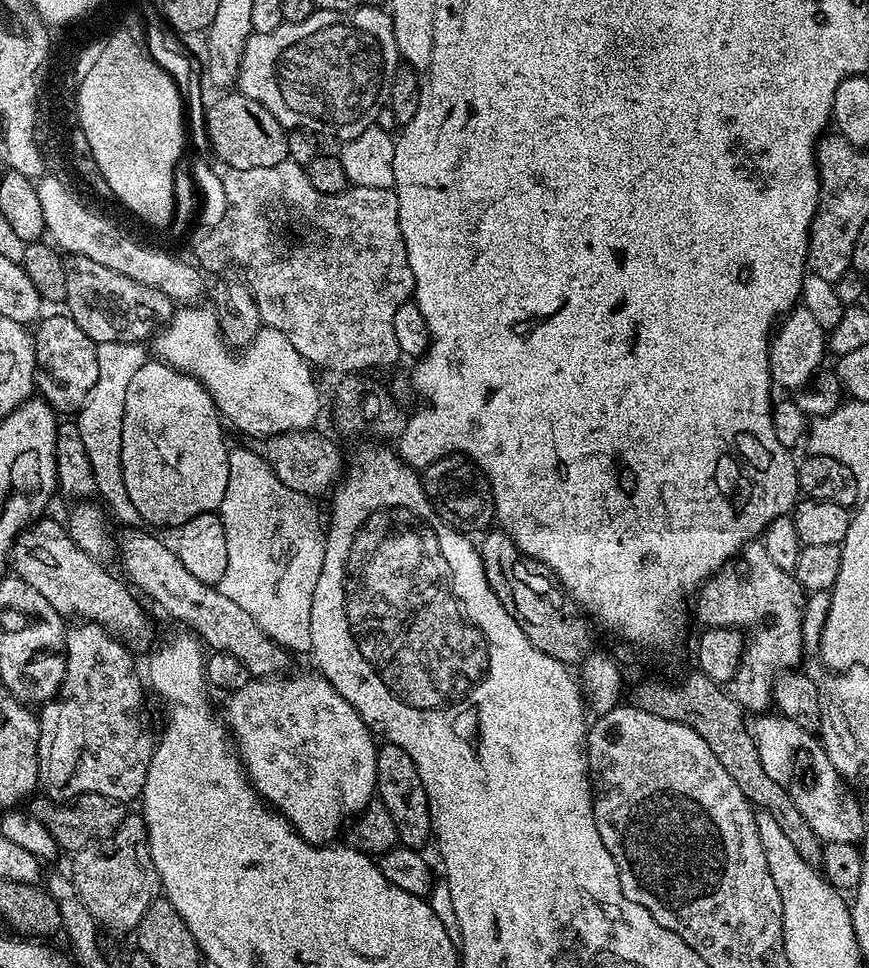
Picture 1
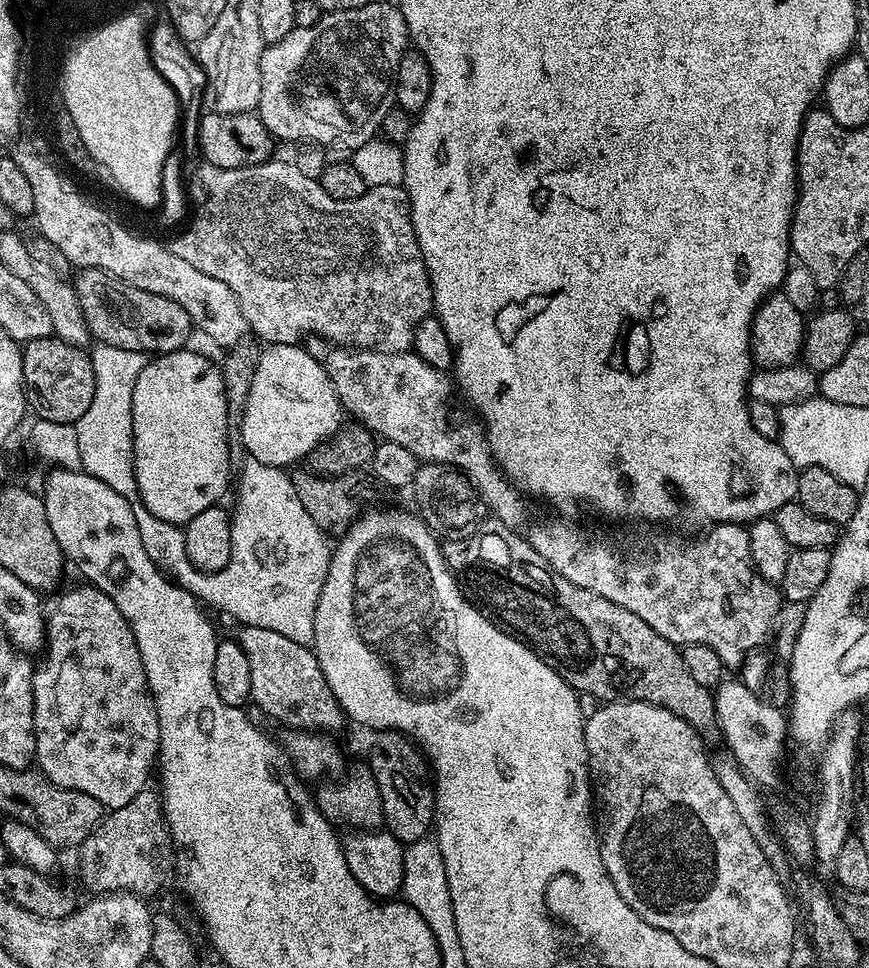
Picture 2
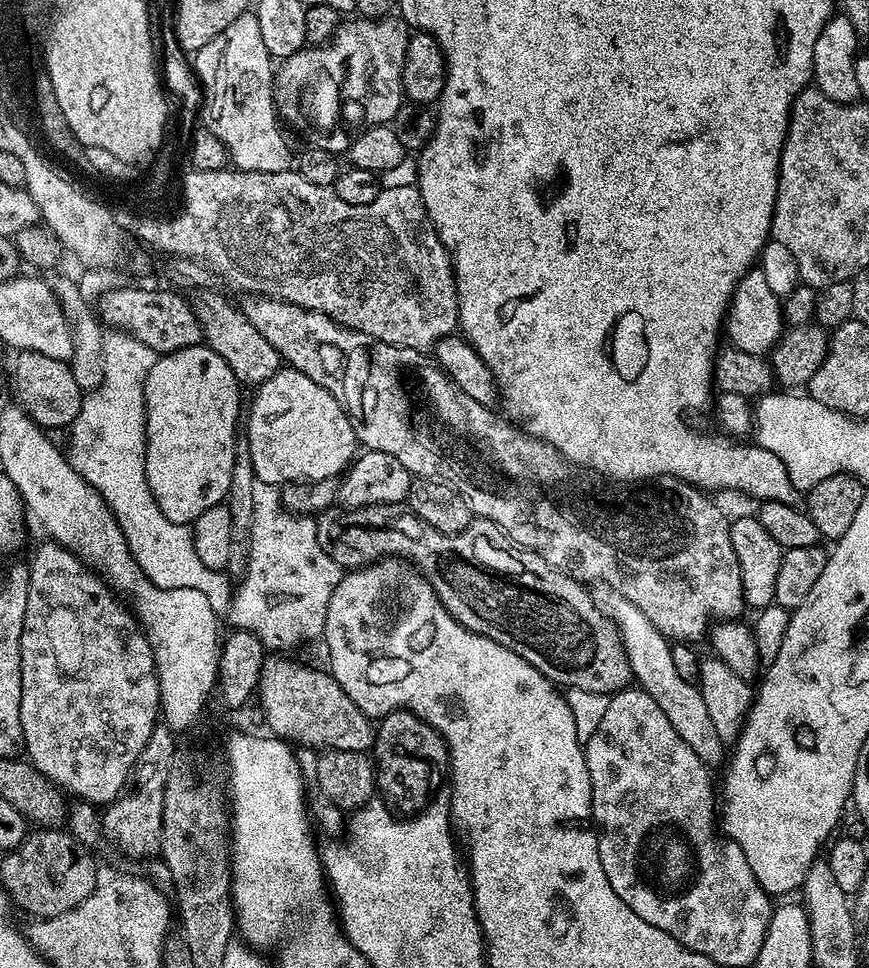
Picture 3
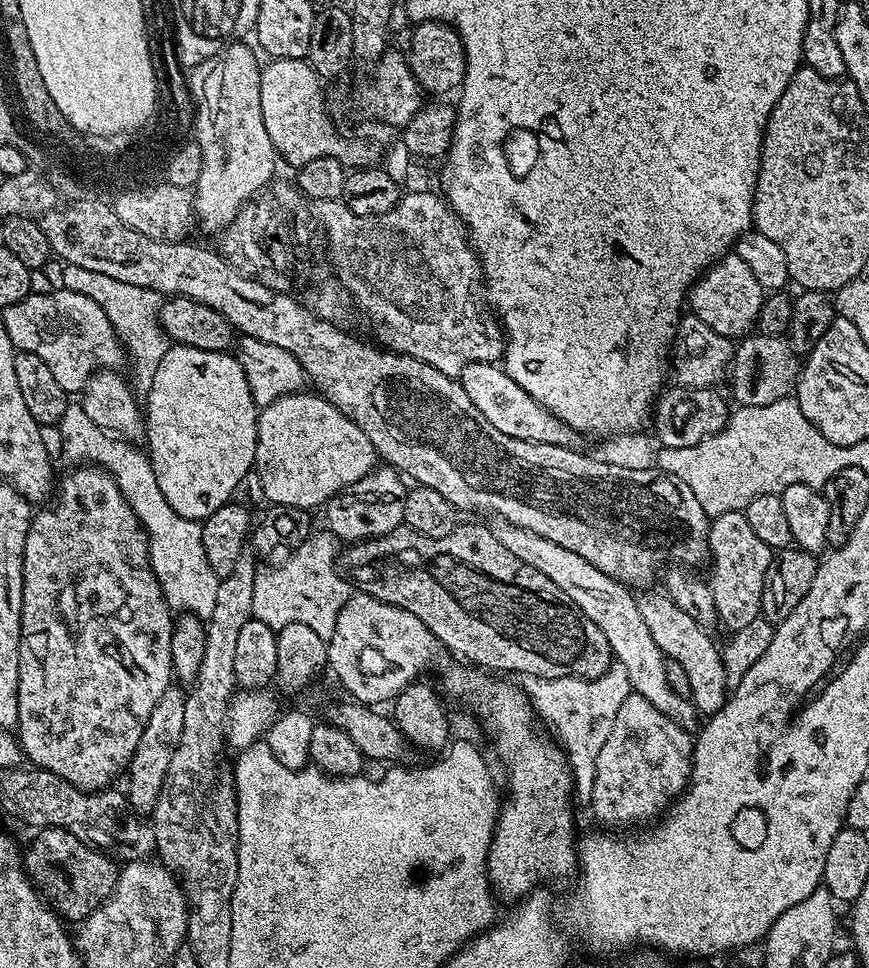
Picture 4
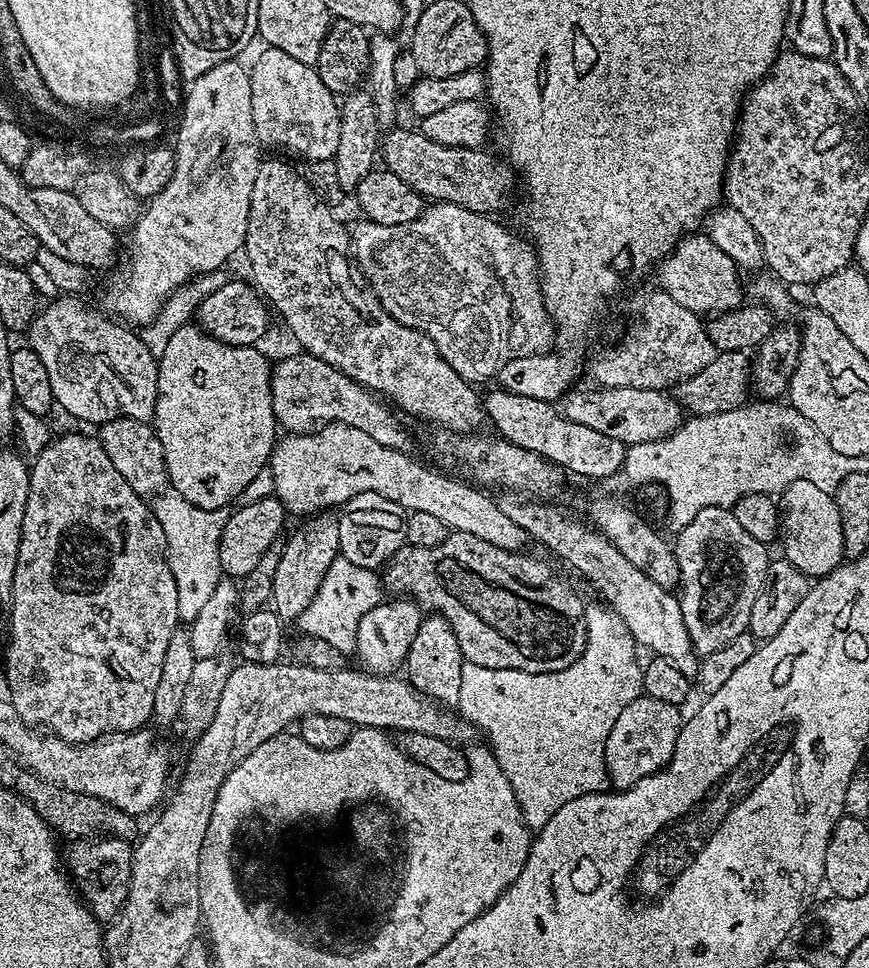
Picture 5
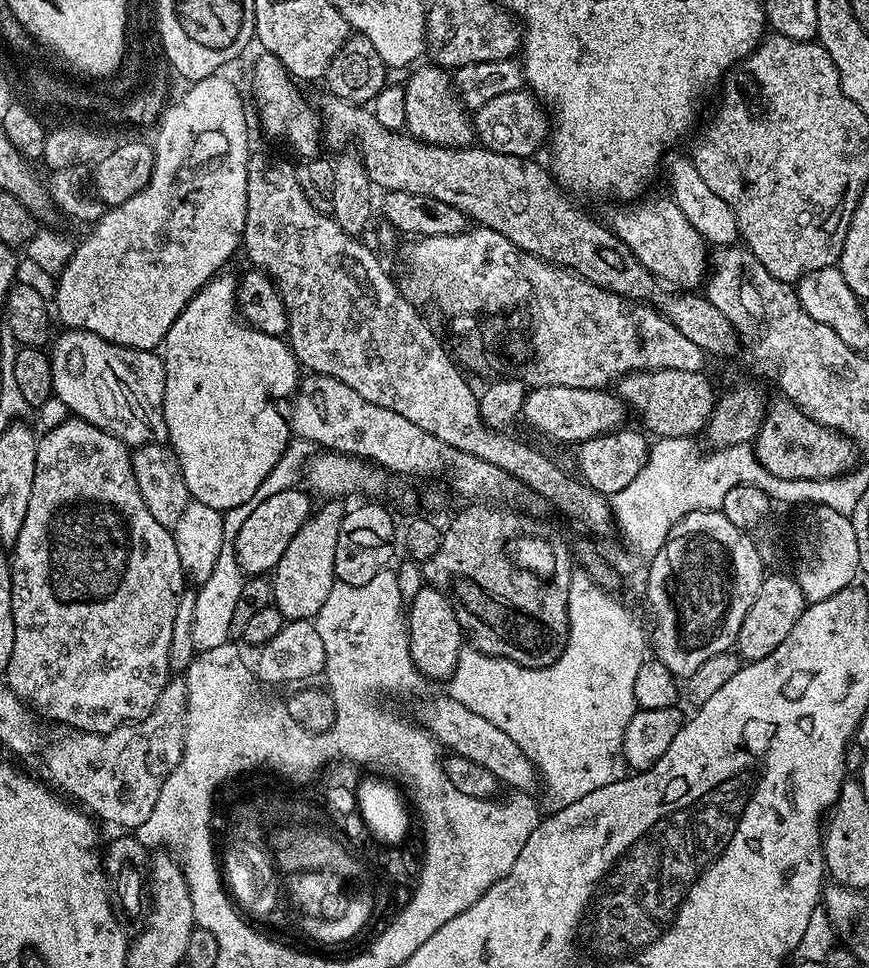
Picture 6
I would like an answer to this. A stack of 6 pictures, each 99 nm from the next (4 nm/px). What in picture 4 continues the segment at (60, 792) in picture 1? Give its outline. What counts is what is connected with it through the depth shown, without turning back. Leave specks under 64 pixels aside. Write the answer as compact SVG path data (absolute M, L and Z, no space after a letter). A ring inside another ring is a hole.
M76 466L71 469L64 477L59 477L58 487L55 489L54 495L43 506L35 509L32 521L30 522L30 530L26 534L26 550L24 551L24 561L22 562L22 634L20 635L20 645L18 646L18 739L21 748L24 750L25 757L35 767L43 768L45 772L53 772L58 774L58 778L62 778L66 782L70 782L74 786L78 786L87 792L99 792L113 783L112 779L116 775L123 773L128 767L128 763L132 761L134 750L138 746L138 738L142 738L142 730L146 726L146 722L150 719L151 712L158 702L158 698L162 698L162 694L166 694L168 688L173 687L174 673L172 670L172 629L174 627L174 613L169 608L166 598L162 594L162 586L158 582L158 578L154 574L154 570L148 561L148 535L142 526L142 522L138 522L138 518L134 514L134 510L130 510L130 506L126 502L126 498L122 498L122 490L118 490L118 482L114 482L114 478L110 473L102 468L95 466Z

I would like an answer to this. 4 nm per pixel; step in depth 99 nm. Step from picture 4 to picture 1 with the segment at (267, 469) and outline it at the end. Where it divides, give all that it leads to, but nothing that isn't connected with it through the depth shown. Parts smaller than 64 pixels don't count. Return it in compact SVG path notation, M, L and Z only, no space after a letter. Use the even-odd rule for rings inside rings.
M180 306L173 311L171 320L157 331L150 348L164 363L190 374L202 382L202 386L216 403L216 409L229 425L255 438L277 436L283 432L303 432L311 429L320 416L320 388L316 385L314 369L294 350L294 345L282 330L262 327L255 338L244 348L233 351L220 332L220 317L215 311L200 306Z

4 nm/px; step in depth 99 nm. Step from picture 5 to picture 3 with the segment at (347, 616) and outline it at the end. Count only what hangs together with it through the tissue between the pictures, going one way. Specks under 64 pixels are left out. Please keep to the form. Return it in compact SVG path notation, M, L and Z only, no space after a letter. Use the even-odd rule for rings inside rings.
M258 482L254 486L254 526L252 527L252 541L248 551L248 565L243 576L239 577L240 589L232 596L232 613L228 616L232 626L254 633L263 642L265 649L268 650L288 650L284 648L294 648L298 644L306 643L307 640L319 641L323 637L324 627L326 626L326 610L330 606L330 598L334 594L342 575L342 570L334 562L334 558L330 558L330 554L326 554L326 550L322 550L322 546L318 542L315 519L306 514L289 512L281 503L281 493L281 489L274 484L261 484Z

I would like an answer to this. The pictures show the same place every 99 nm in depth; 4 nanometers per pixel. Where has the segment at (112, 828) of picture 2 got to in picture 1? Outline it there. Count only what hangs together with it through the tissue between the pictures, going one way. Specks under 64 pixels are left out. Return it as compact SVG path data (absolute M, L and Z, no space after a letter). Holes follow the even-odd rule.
M125 815L122 826L118 826L118 830L114 830L114 834L77 848L71 857L73 860L72 868L70 867L70 875L77 888L77 896L82 898L86 910L90 910L97 925L104 927L105 924L108 928L121 928L122 931L128 933L138 926L142 914L146 914L146 910L162 892L158 870L154 866L154 858L150 858L150 842L143 815L135 815Z

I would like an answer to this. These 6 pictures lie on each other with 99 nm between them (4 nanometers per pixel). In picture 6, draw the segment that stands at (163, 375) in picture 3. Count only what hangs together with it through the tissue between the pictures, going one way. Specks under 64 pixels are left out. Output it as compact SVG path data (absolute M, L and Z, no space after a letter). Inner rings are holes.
M217 274L212 277L208 283L203 284L194 294L194 298L178 314L174 326L166 334L162 345L162 355L164 358L164 369L166 370L166 394L164 395L164 417L168 427L167 443L170 445L172 452L176 455L176 461L180 463L182 478L186 478L188 494L192 500L202 502L221 514L230 510L232 507L240 506L243 503L250 502L254 498L255 491L258 490L266 476L277 466L278 460L282 458L290 441L290 420L287 415L280 413L280 408L276 403L279 400L287 401L295 393L298 387L298 381L302 376L301 365L296 363L296 355L292 349L281 337L262 334L254 330L248 324L240 319L240 313L236 311L236 286L237 277L224 276Z

